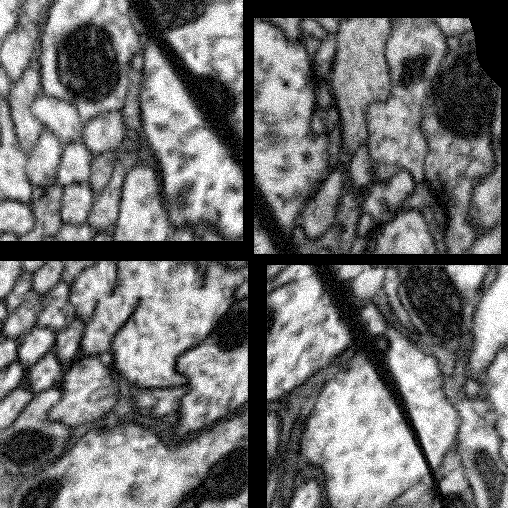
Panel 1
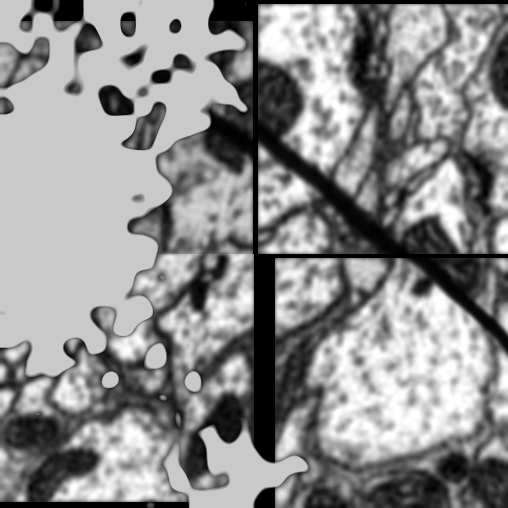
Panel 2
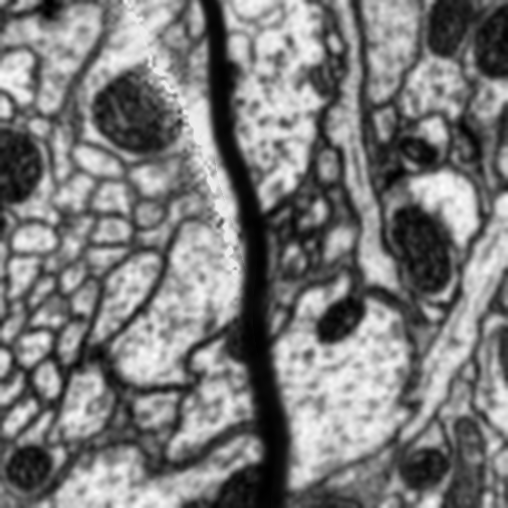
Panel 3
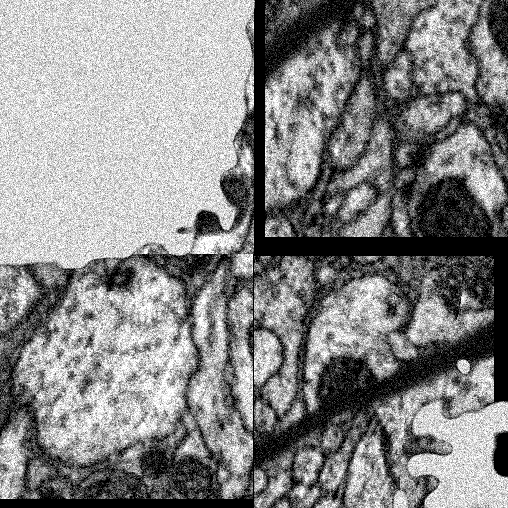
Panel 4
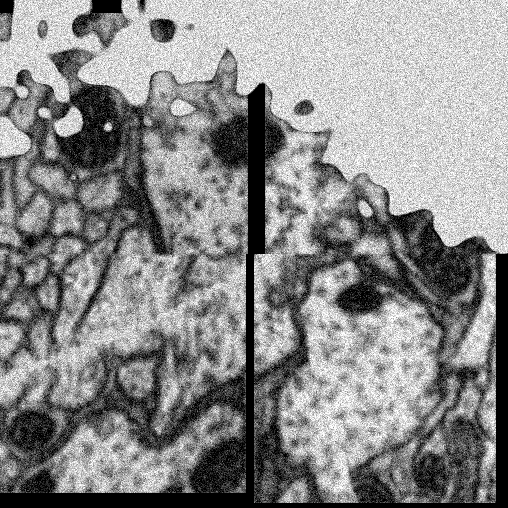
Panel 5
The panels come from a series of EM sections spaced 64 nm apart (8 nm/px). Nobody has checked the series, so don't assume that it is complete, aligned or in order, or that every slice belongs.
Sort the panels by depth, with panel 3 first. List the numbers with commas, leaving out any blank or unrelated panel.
3, 5, 1, 4, 2

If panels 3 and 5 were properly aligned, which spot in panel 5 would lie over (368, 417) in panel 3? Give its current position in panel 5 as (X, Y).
(392, 409)

